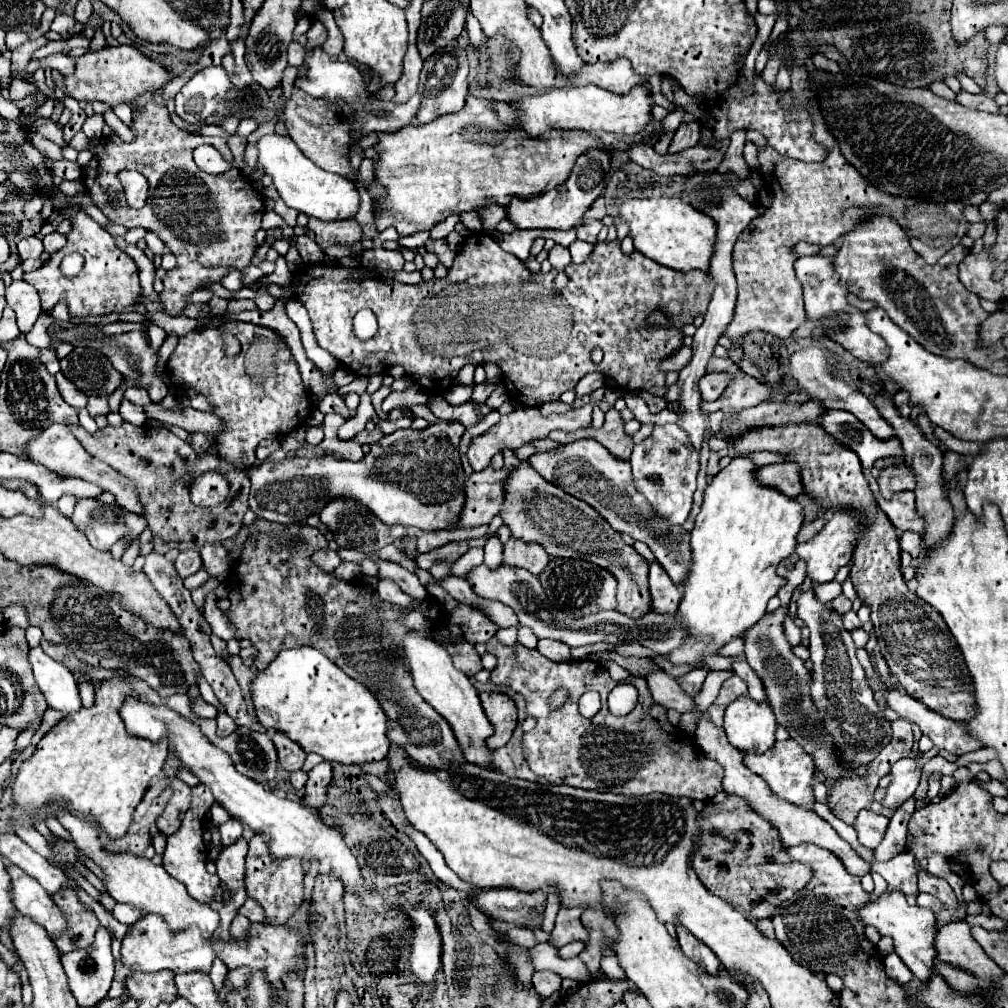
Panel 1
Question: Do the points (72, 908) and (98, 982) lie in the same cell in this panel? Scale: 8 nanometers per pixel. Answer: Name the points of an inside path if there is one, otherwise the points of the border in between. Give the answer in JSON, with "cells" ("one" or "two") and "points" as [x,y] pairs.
{"cells":"two","points":[[61,954],[71,953],[72,951],[77,951],[78,949],[85,949],[86,947],[89,947],[89,944],[93,943],[98,927],[101,926]]}

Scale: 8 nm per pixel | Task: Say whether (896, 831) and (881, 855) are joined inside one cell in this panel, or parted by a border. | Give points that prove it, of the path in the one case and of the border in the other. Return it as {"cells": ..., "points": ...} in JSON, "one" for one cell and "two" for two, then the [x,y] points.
{"cells":"one","points":[[888,843]]}

